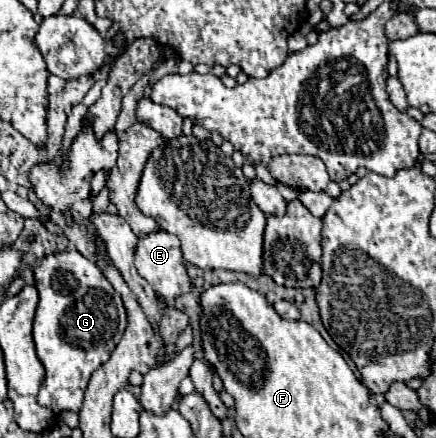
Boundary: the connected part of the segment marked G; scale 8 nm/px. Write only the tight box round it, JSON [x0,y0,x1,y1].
[33,251,127,413]

